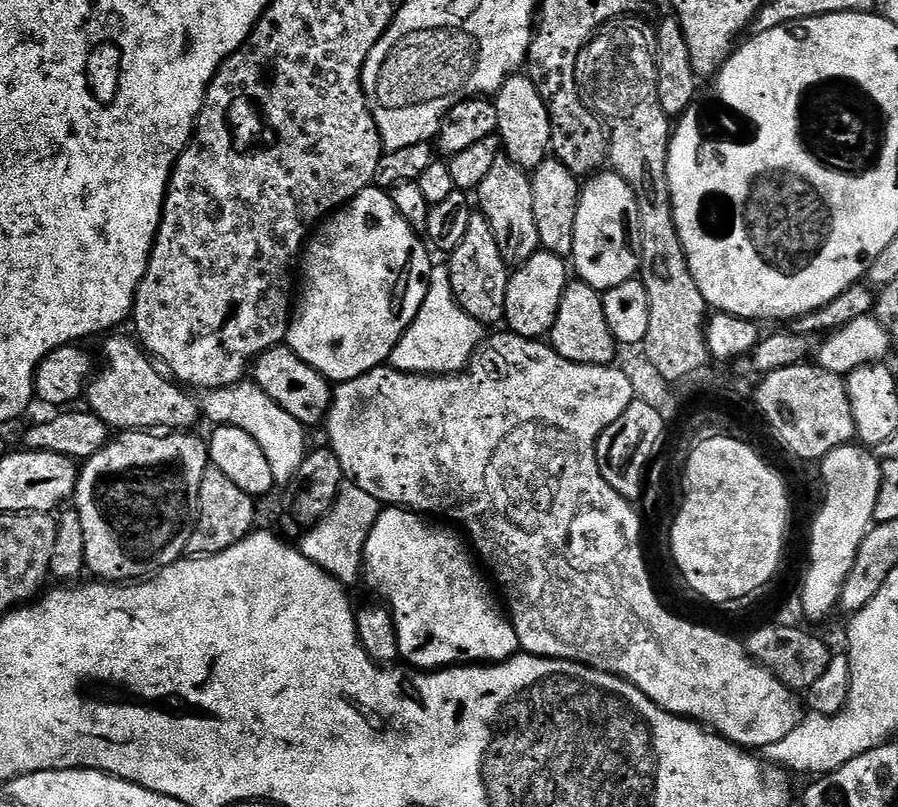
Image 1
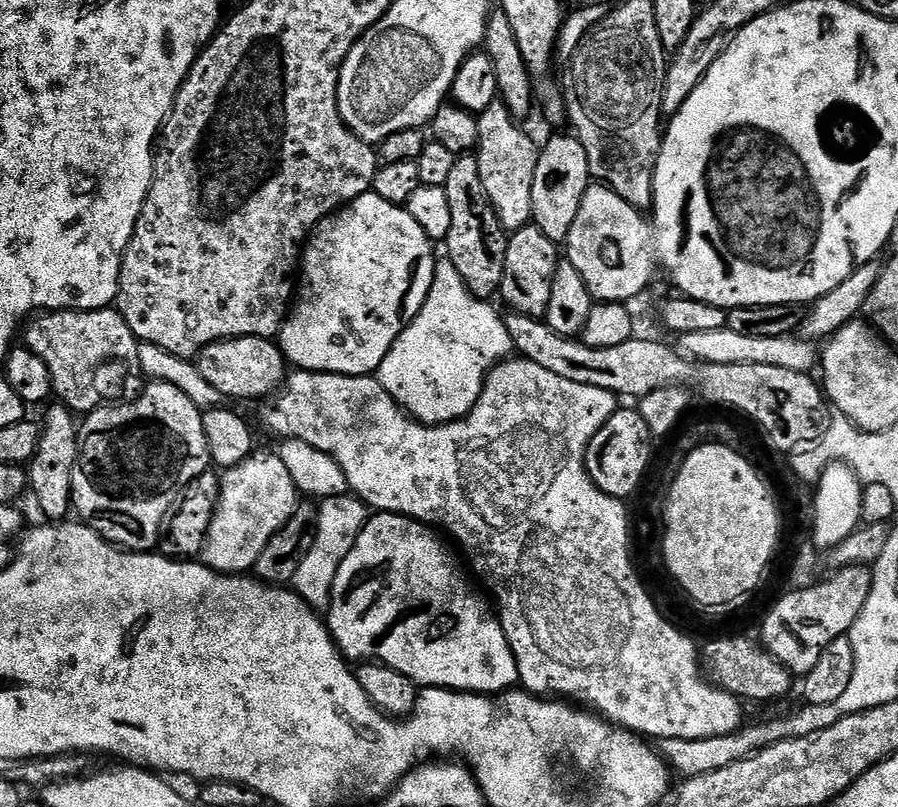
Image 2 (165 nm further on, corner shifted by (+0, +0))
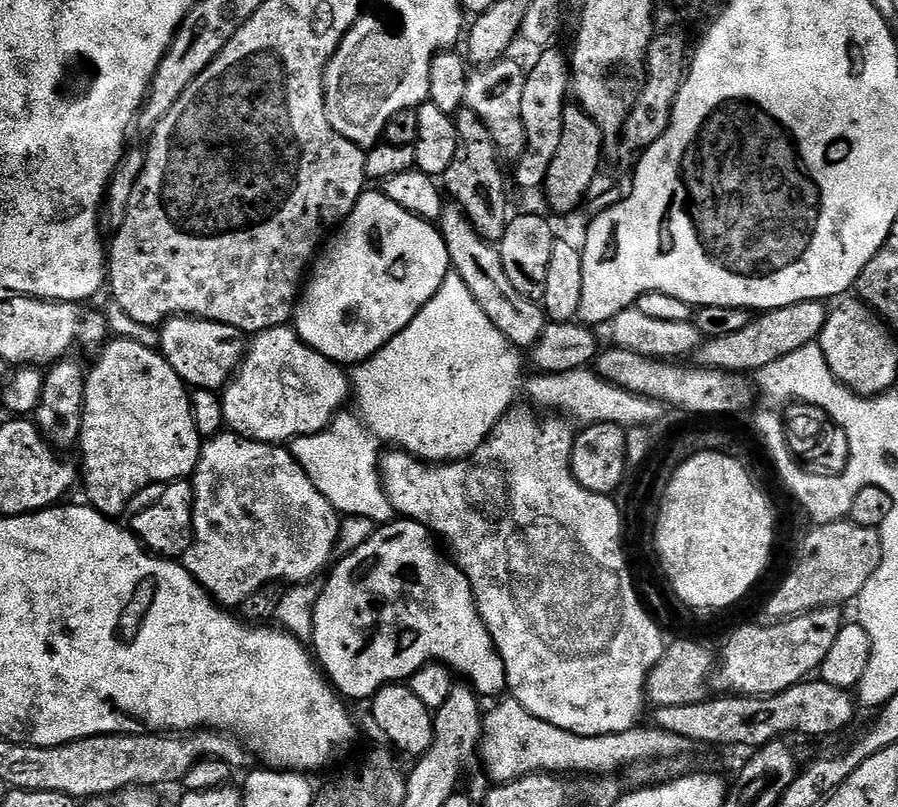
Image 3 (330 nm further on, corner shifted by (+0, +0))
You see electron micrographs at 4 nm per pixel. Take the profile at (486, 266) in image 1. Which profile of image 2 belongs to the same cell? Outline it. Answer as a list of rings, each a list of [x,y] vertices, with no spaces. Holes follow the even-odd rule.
[[[475,155],[458,156],[450,178],[444,183],[446,198],[450,198],[450,234],[446,241],[446,258],[454,262],[454,270],[462,274],[462,282],[479,300],[491,301],[500,291],[502,270],[506,270],[506,246],[509,233],[498,222],[490,198],[486,198],[486,189],[482,187],[482,178],[478,174],[478,162]]]

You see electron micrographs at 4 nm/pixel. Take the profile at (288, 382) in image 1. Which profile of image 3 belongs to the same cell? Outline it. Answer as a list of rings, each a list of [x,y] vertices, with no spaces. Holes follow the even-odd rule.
[[[173,316],[164,321],[159,334],[159,351],[192,390],[223,389],[240,369],[250,343],[249,337],[234,326],[226,326],[213,320],[197,320],[195,316]]]

